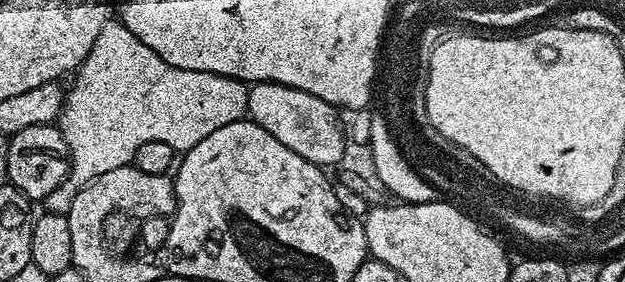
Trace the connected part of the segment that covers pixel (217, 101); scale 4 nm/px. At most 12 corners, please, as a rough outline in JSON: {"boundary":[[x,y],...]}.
{"boundary":[[119,19],[59,118],[68,214],[143,143],[184,151],[246,120],[250,86],[171,67]]}

